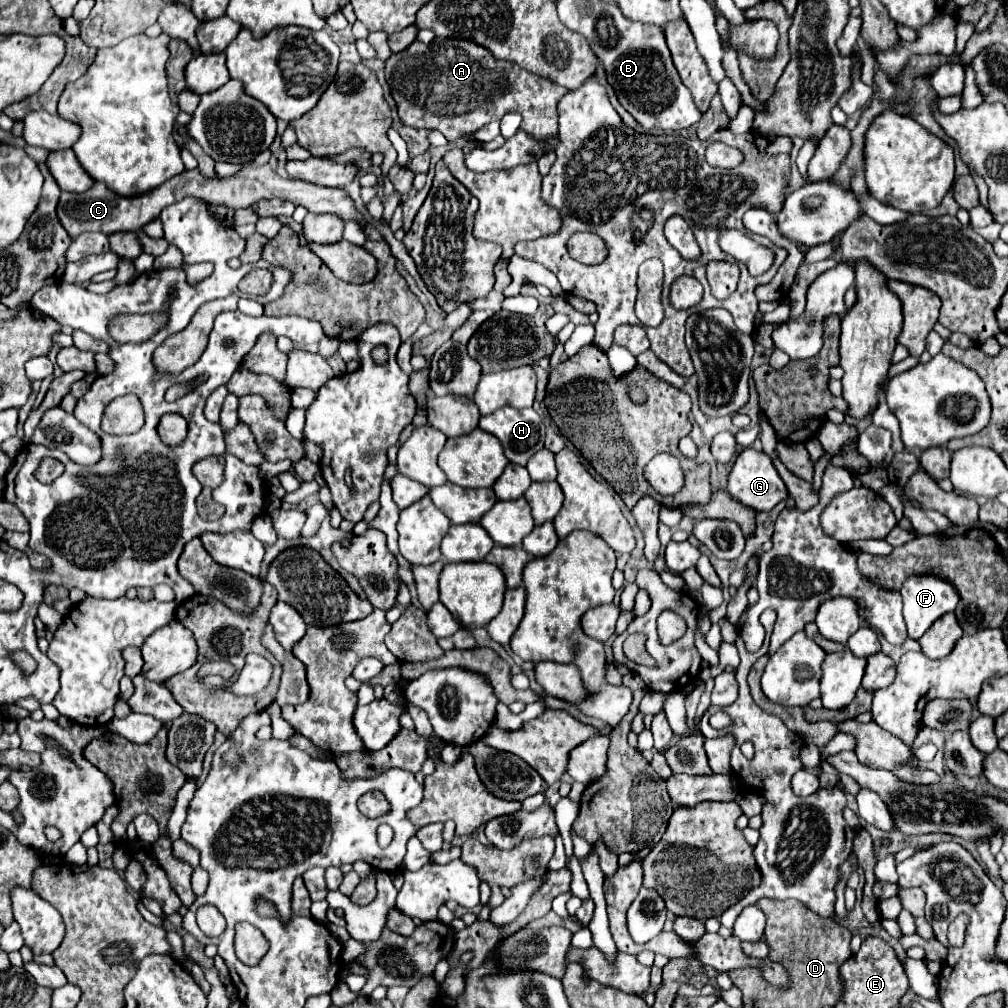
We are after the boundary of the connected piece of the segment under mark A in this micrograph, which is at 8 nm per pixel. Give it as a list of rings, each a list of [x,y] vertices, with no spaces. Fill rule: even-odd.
[[[436,37],[430,45],[416,39],[410,47],[392,55],[386,61],[386,81],[404,125],[438,129],[448,135],[476,133],[486,123],[500,121],[504,113],[518,111],[522,115],[522,129],[546,139],[558,131],[556,105],[566,95],[566,89],[522,71],[516,63],[496,61],[476,43],[442,37]]]

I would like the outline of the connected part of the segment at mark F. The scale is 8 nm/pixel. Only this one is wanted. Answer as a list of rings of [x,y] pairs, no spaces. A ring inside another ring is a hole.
[[[932,575],[906,579],[900,593],[910,639],[920,639],[938,617],[954,611],[958,605],[956,589],[952,589],[948,581],[940,581]]]

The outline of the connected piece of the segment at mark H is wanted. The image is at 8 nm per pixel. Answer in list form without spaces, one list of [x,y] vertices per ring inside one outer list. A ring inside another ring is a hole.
[[[496,409],[480,419],[480,429],[496,435],[508,461],[516,465],[526,465],[544,447],[544,423],[534,409]]]

